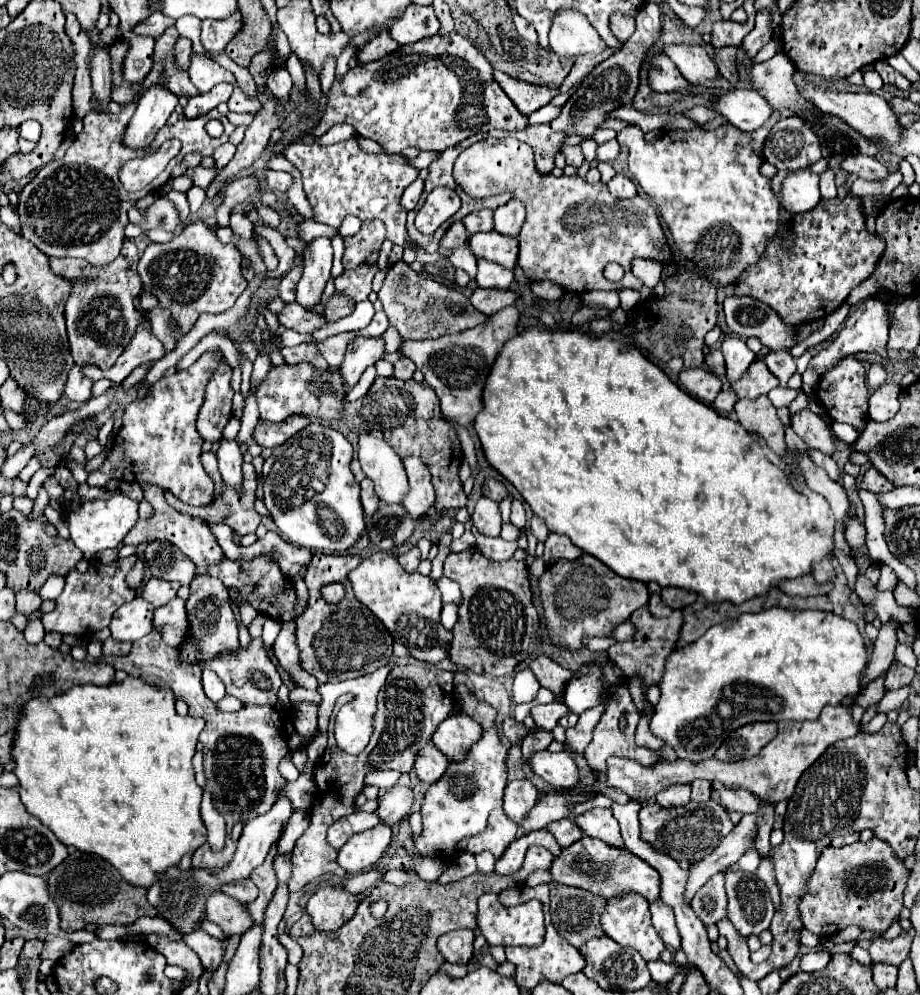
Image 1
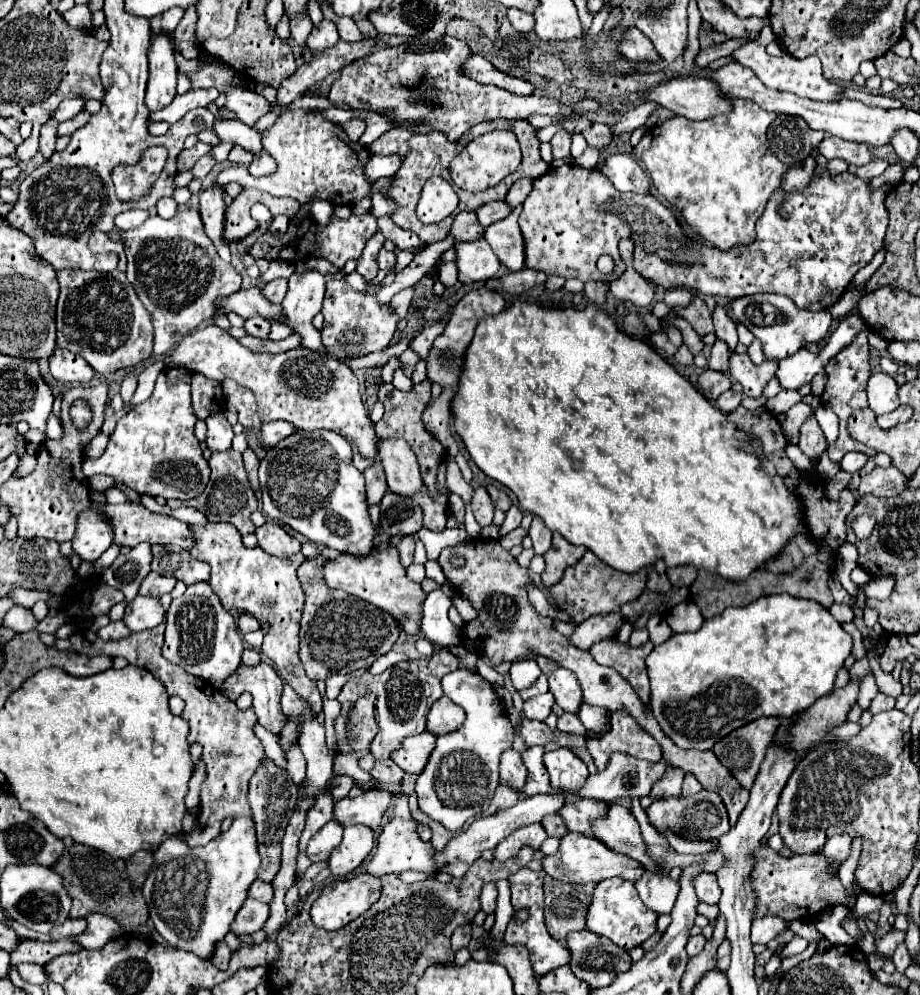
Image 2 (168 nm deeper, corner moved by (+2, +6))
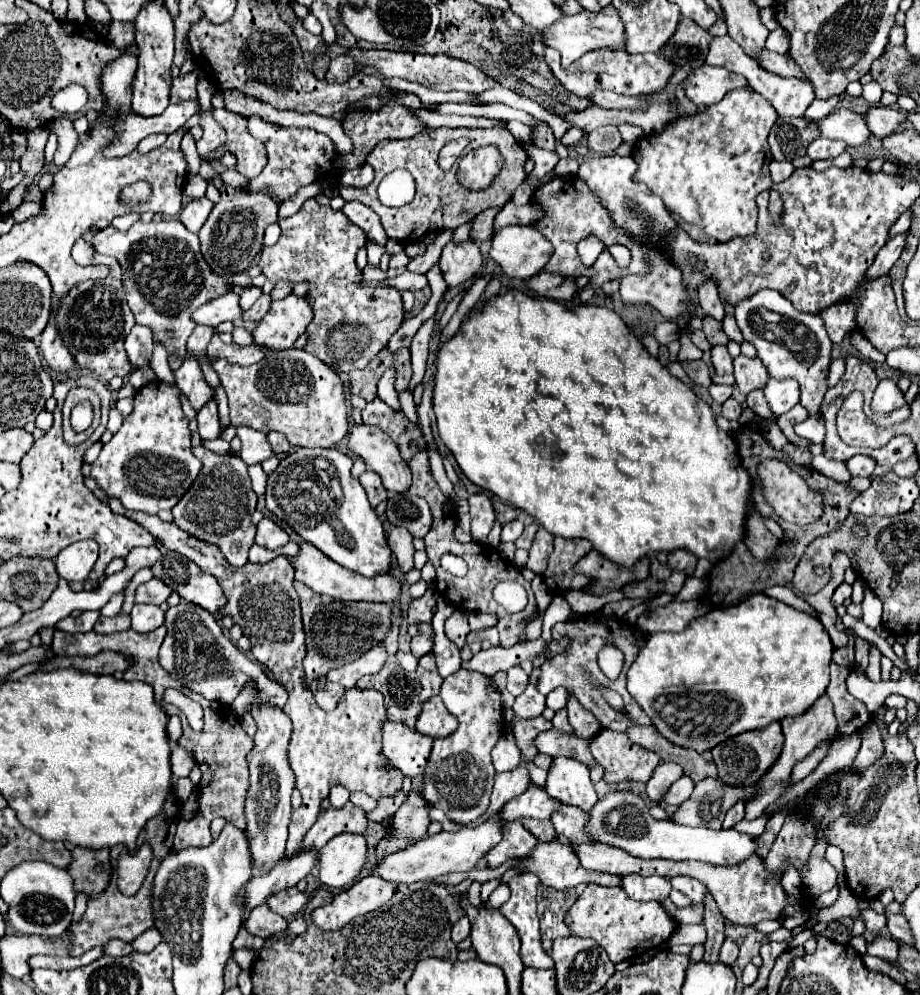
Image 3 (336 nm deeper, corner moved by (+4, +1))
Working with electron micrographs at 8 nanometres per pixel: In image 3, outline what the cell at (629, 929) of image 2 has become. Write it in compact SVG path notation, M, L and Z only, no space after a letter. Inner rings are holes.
M589 883L579 899L571 905L565 915L565 923L571 935L595 939L607 951L613 963L635 959L637 955L641 957L643 953L665 943L677 929L675 919L663 909L661 903L633 901L621 887L601 887L593 883Z

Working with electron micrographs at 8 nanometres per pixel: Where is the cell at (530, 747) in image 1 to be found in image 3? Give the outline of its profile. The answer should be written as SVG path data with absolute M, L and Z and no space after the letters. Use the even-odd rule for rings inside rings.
M531 783L529 789L523 795L519 795L519 797L505 803L505 807L499 811L499 817L503 821L515 821L519 817L549 819L551 813L557 807L561 807L561 803L557 799L549 797L547 791L543 791L543 789L539 789Z

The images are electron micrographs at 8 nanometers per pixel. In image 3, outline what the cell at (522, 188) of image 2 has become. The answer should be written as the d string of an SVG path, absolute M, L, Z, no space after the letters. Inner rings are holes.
M533 143L525 145L525 151L527 151L527 157L533 159L533 163L535 163L535 169L533 169L533 173L529 175L529 177L531 177L531 183L533 183L533 187L535 187L535 185L541 181L543 175L547 175L549 171L555 169L555 165L557 165L557 161L559 161L559 155L557 155L555 151L543 151L541 147L535 147Z

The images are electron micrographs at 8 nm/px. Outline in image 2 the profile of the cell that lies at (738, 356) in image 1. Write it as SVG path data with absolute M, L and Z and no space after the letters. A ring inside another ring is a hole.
M717 306L715 312L713 312L713 324L715 324L717 338L727 342L729 350L735 352L735 346L737 346L737 328L735 328L735 322L727 316L727 312L721 306Z

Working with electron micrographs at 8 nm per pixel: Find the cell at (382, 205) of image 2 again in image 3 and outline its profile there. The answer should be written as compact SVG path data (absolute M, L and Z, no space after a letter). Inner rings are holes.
M367 265L367 267L363 269L363 279L365 279L365 281L383 281L383 279L387 279L387 273L385 273L383 269L379 269L379 267Z

